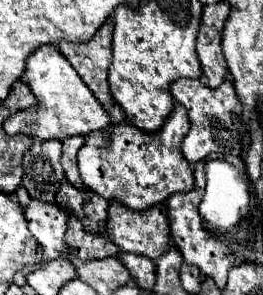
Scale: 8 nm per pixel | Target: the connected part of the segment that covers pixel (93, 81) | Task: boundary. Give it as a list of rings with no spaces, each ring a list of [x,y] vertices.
[[[109,18],[87,44],[71,44],[61,40],[59,50],[69,60],[69,64],[77,70],[81,80],[95,94],[99,104],[111,114],[115,120],[123,120],[123,112],[113,100],[107,84],[107,70],[111,64],[111,36],[113,36],[113,20]]]

